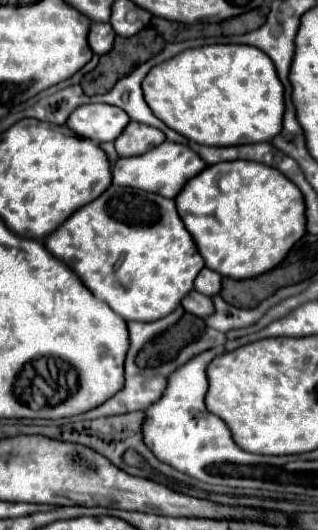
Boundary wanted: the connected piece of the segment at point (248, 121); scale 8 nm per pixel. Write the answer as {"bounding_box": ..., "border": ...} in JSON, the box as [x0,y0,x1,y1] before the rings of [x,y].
{"bounding_box":[142,44,284,146],"border":[[[212,44],[184,50],[154,66],[146,74],[142,90],[156,118],[204,146],[270,142],[282,128],[284,88],[272,60],[256,46]]]}

